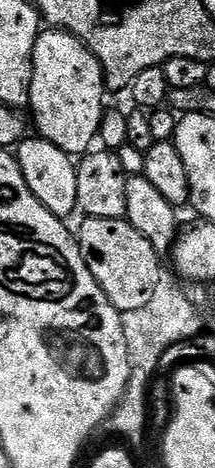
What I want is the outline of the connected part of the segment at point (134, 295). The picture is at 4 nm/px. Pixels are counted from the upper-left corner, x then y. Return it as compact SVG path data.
M87 217L82 221L84 223L80 225L79 231L77 227L81 257L85 257L85 265L89 265L89 273L93 273L93 277L97 281L97 285L101 285L105 297L109 297L109 301L120 313L142 309L145 305L149 305L153 293L157 293L157 285L161 285L161 281L165 278L165 271L159 264L160 252L155 251L153 245L149 245L149 241L145 241L145 237L141 237L141 233L137 233L137 229L133 229L133 225L128 223L126 219L92 219Z

